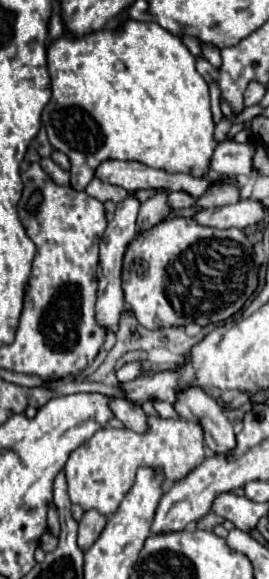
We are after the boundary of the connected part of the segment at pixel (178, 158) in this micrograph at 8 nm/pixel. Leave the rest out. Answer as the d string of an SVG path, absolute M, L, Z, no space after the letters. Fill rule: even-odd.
M124 20L118 26L114 26L114 30L98 30L98 32L90 32L86 36L74 36L70 32L64 32L60 38L52 40L48 46L48 72L50 72L52 98L42 112L42 126L48 132L50 144L70 158L70 164L72 164L70 186L74 190L86 190L88 182L92 180L92 176L96 172L96 166L100 166L100 162L106 162L106 160L136 160L136 162L142 162L150 168L160 168L160 170L172 172L172 174L184 172L184 174L192 174L192 176L204 176L208 172L208 162L210 162L210 156L216 148L208 84L196 72L196 58L190 54L190 50L184 46L184 42L178 36L164 30L158 22Z

